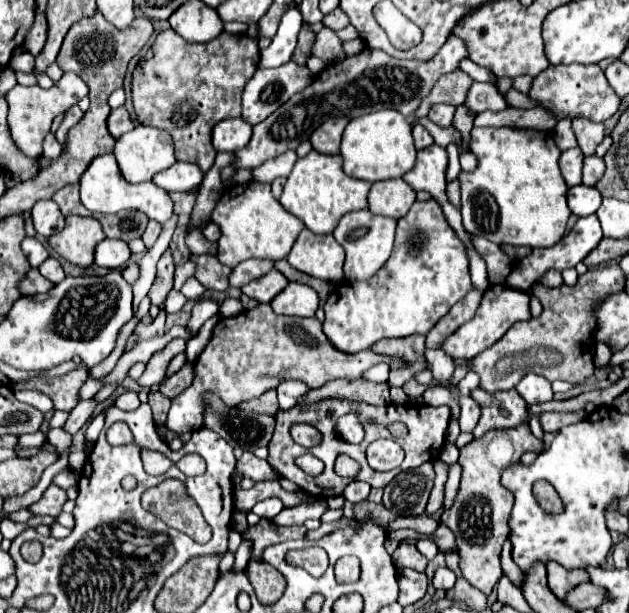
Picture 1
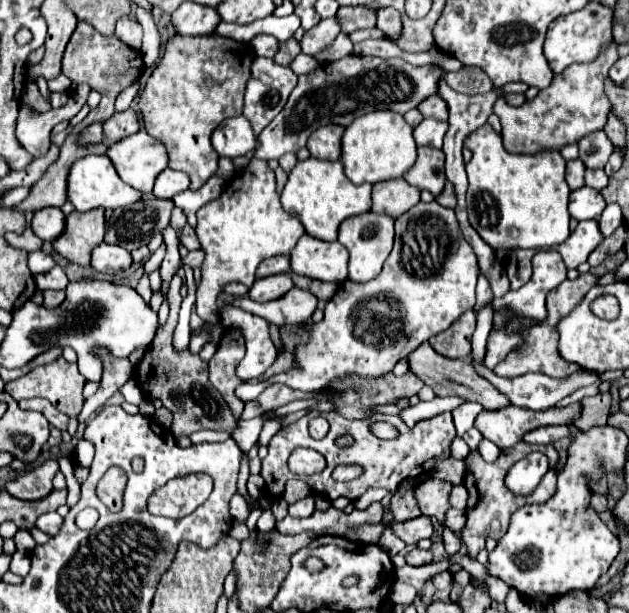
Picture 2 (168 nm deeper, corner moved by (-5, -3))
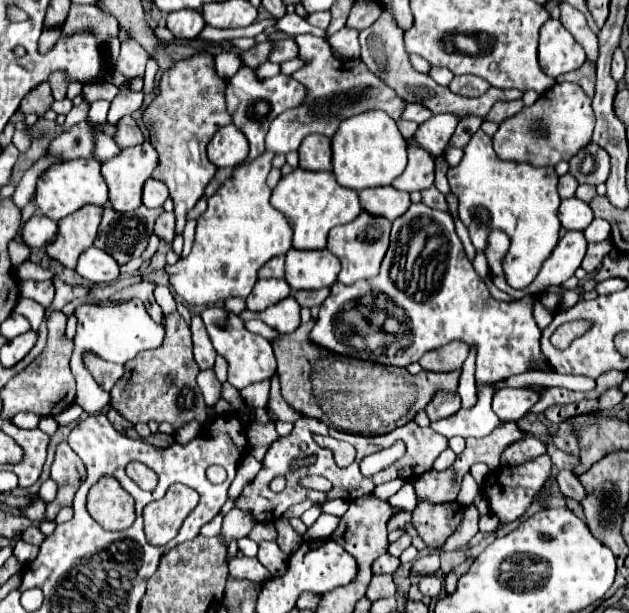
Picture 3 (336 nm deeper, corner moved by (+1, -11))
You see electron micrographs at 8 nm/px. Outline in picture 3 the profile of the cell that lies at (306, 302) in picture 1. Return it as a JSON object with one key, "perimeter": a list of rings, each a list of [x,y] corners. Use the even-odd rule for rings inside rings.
{"perimeter":[[[289,295],[287,299],[279,301],[273,307],[267,307],[265,311],[253,313],[253,311],[243,311],[241,319],[261,319],[263,323],[267,323],[269,327],[273,327],[277,333],[293,333],[301,319],[299,319],[299,303],[295,301],[293,295]]]}

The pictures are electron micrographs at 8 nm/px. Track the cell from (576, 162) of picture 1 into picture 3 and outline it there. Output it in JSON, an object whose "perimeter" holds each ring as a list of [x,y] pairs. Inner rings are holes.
{"perimeter":[[[565,173],[563,177],[559,177],[559,197],[561,199],[567,199],[567,197],[573,197],[575,195],[575,189],[577,189],[577,179],[569,173]]]}

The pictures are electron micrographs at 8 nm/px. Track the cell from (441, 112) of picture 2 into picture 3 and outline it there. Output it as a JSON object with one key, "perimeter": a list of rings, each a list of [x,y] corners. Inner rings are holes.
{"perimeter":[[[409,103],[405,105],[403,113],[401,113],[401,119],[409,119],[409,121],[415,121],[415,123],[425,123],[427,119],[431,117],[431,111],[419,103]]]}

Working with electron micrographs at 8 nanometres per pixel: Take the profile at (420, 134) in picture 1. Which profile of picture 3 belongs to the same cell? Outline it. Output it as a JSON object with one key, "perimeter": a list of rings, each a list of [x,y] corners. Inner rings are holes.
{"perimeter":[[[455,113],[433,115],[423,125],[419,125],[415,139],[425,151],[429,151],[431,155],[437,157],[449,145],[449,139],[451,139],[457,123],[459,123],[459,117]]]}

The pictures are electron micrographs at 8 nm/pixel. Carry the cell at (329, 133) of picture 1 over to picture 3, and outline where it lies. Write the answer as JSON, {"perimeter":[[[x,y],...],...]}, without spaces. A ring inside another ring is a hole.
{"perimeter":[[[307,135],[299,147],[299,167],[307,171],[331,171],[331,139]]]}

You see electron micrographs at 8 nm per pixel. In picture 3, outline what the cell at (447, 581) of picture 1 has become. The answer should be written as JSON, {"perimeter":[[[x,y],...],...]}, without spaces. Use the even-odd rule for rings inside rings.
{"perimeter":[[[425,575],[421,581],[419,581],[419,591],[425,595],[425,597],[437,597],[439,591],[441,591],[441,579],[435,577],[435,575]]]}

